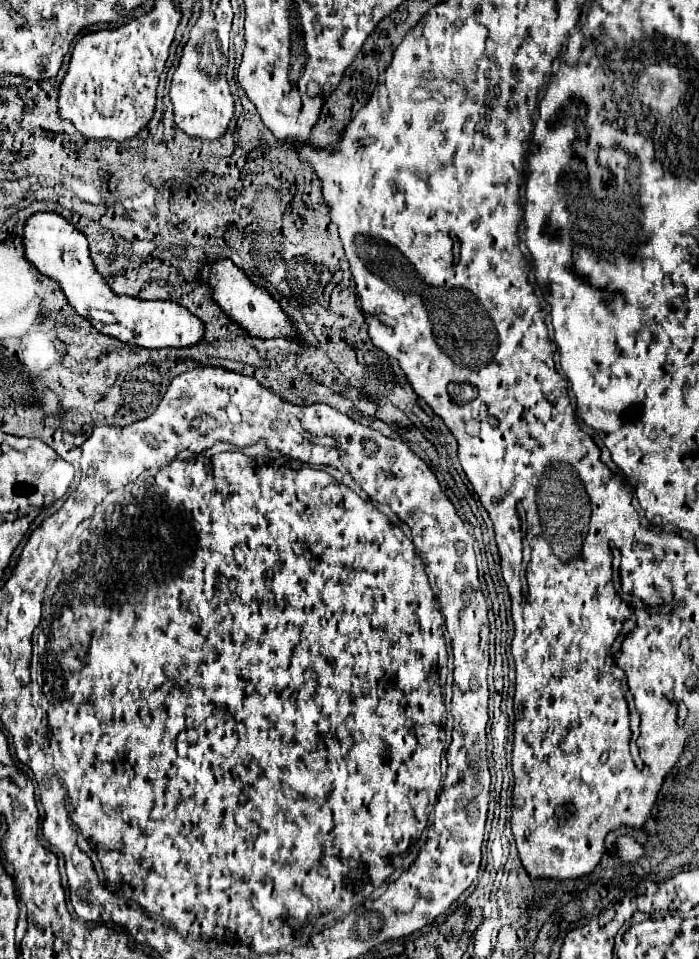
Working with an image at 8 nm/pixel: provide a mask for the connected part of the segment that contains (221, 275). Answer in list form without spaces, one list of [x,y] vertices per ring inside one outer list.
[[[221,259],[217,263],[207,263],[201,269],[201,281],[209,283],[213,287],[213,297],[221,305],[221,309],[243,329],[251,333],[251,337],[261,337],[261,339],[271,339],[271,337],[283,337],[283,339],[293,339],[295,337],[295,327],[289,321],[289,317],[283,313],[279,303],[271,299],[271,295],[265,289],[255,287],[229,259]]]

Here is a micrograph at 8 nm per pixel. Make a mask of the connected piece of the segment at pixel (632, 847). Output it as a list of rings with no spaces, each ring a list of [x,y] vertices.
[[[619,837],[617,853],[623,859],[623,863],[635,863],[639,857],[643,857],[643,849],[637,841],[633,841],[633,837]]]

